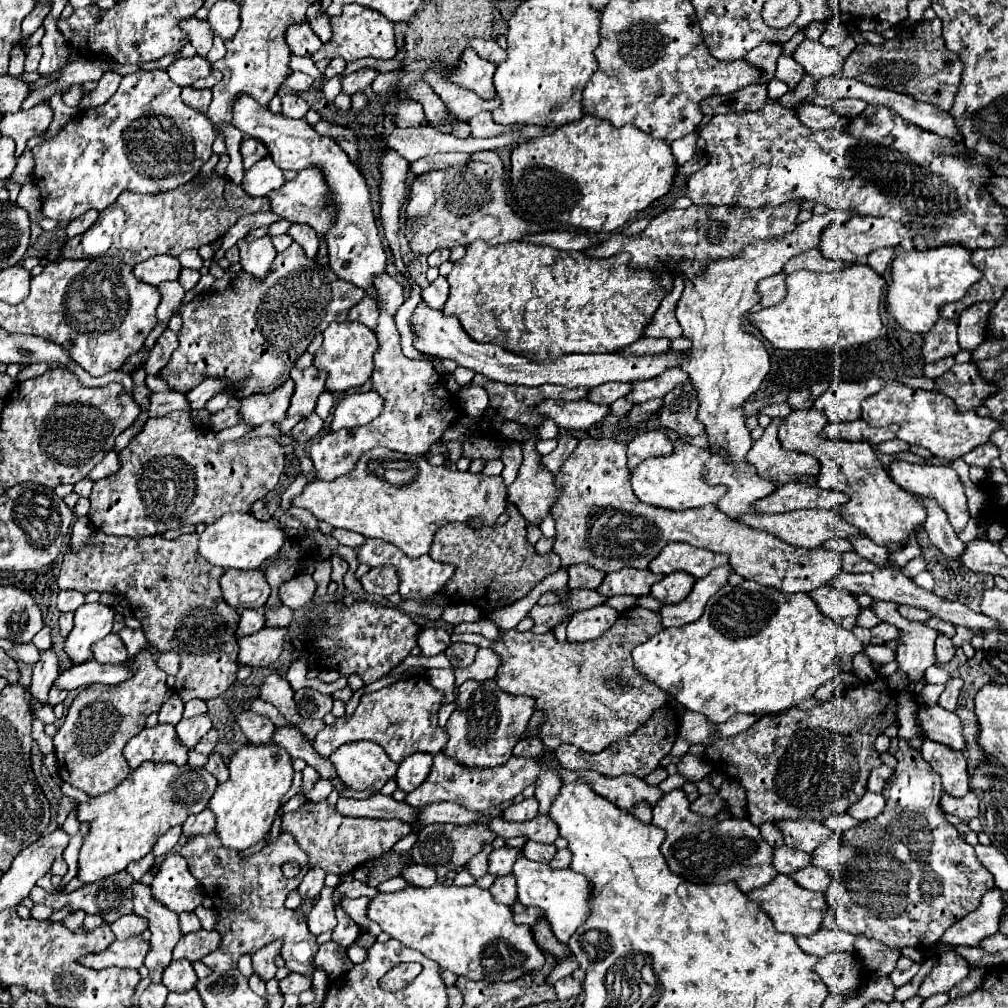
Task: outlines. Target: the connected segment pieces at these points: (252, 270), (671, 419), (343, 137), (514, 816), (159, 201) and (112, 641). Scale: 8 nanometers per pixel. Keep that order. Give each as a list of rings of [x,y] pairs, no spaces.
[[[268,236],[258,238],[254,242],[238,240],[238,248],[240,248],[240,264],[248,274],[260,280],[270,274],[272,262],[276,258],[276,250]]]
[[[690,380],[662,398],[658,418],[662,426],[672,428],[680,436],[698,436],[704,432],[704,424],[698,420],[698,392]]]
[[[320,120],[314,128],[316,128],[318,134],[324,134],[324,136],[334,138],[334,140],[342,146],[342,150],[350,156],[350,160],[352,160],[354,164],[358,164],[358,160],[360,160],[358,138],[356,138],[356,134],[354,134],[352,128],[338,126],[338,124],[330,124],[330,122],[326,122],[326,120]]]
[[[536,798],[522,800],[520,804],[512,804],[502,814],[502,818],[508,820],[508,822],[526,822],[526,820],[532,820],[536,816],[538,816],[538,802],[536,802]]]
[[[212,170],[212,174],[206,180],[202,180],[200,174],[198,174],[194,180],[190,180],[190,182],[186,182],[186,184],[174,188],[174,190],[160,192],[160,194],[138,194],[138,192],[128,192],[126,190],[118,196],[114,206],[100,212],[96,224],[92,224],[84,234],[68,240],[68,254],[64,254],[64,258],[116,256],[124,264],[134,266],[134,264],[138,264],[142,260],[148,260],[152,256],[158,256],[158,254],[180,256],[180,252],[184,252],[188,248],[198,250],[204,244],[214,244],[216,240],[224,238],[228,234],[228,230],[242,216],[250,216],[250,214],[258,214],[258,212],[270,212],[270,200],[248,196],[244,192],[242,184],[234,184],[230,178],[216,174],[216,170]]]
[[[108,634],[100,642],[96,642],[92,646],[92,654],[94,654],[94,660],[102,664],[122,664],[128,658],[128,652],[124,650],[124,644],[116,634]]]

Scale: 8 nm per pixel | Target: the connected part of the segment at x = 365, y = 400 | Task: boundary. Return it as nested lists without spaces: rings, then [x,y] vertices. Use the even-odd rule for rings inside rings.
[[[374,390],[348,394],[340,400],[340,404],[334,410],[332,430],[368,424],[374,418],[378,418],[382,414],[382,410],[384,410],[384,398]]]

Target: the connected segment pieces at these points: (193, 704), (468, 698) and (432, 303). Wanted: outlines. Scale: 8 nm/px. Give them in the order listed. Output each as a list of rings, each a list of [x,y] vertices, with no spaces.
[[[188,700],[184,704],[184,718],[196,716],[196,714],[204,714],[206,712],[206,702],[204,700]]]
[[[466,680],[458,688],[456,710],[452,712],[446,726],[448,744],[444,748],[444,754],[468,766],[500,766],[512,756],[512,748],[520,740],[520,734],[524,732],[532,712],[534,698],[502,692],[494,680]]]
[[[438,276],[428,288],[422,290],[422,300],[434,310],[442,310],[448,300],[448,288],[448,280],[444,276]]]

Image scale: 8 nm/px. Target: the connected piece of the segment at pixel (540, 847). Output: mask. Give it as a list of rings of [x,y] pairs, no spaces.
[[[530,840],[530,842],[524,846],[524,854],[526,854],[530,860],[548,864],[548,862],[556,856],[556,846],[554,846],[554,844],[538,844],[538,842],[532,842],[532,840]]]

